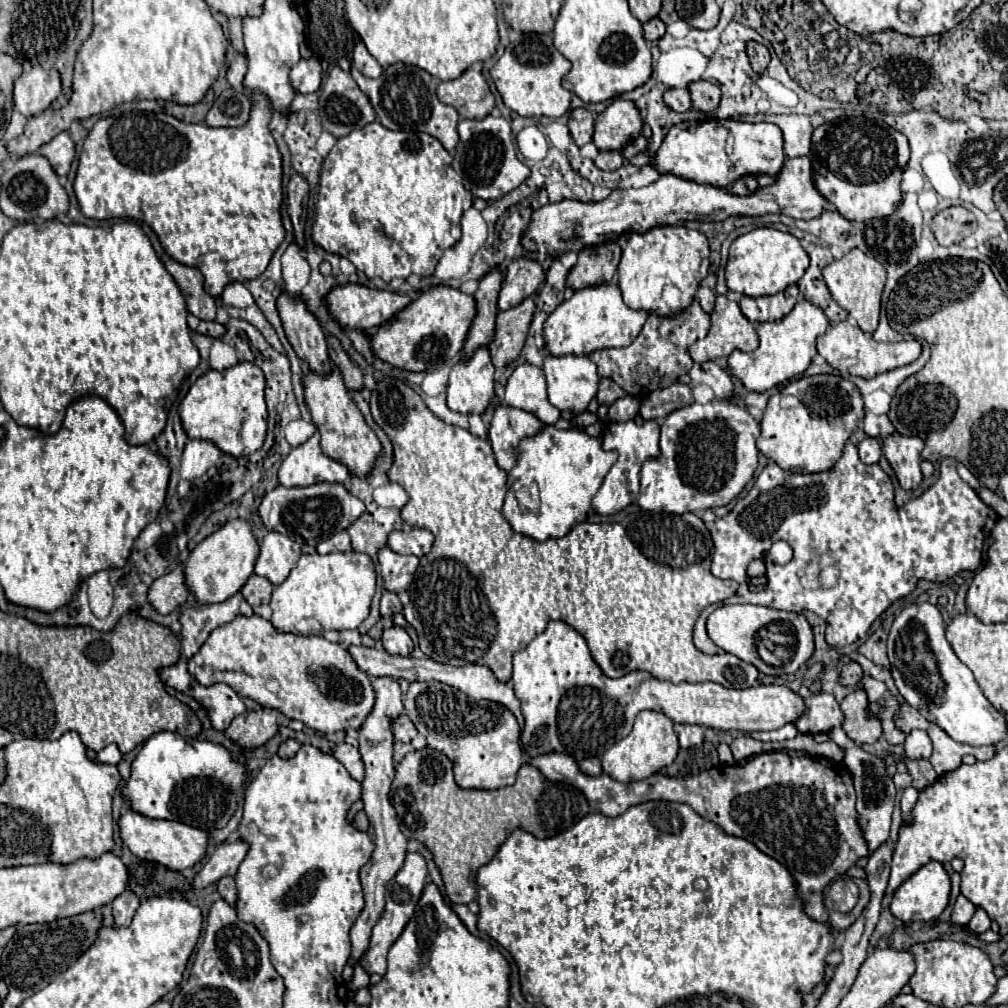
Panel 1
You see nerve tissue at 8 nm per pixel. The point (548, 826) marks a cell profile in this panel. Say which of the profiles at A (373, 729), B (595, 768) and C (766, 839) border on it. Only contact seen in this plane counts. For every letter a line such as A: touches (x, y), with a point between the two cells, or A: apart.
A: touches (393, 805)
B: apart
C: touches (540, 771)

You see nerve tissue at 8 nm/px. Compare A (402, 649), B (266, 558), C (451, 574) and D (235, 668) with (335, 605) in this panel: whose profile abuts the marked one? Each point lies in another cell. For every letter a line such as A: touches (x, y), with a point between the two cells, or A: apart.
A: apart
B: touches (289, 571)
C: apart
D: touches (292, 632)

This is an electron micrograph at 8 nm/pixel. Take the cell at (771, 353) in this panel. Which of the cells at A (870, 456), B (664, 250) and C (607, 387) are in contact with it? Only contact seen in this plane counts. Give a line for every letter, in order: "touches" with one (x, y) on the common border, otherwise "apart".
A: apart
B: apart
C: apart

